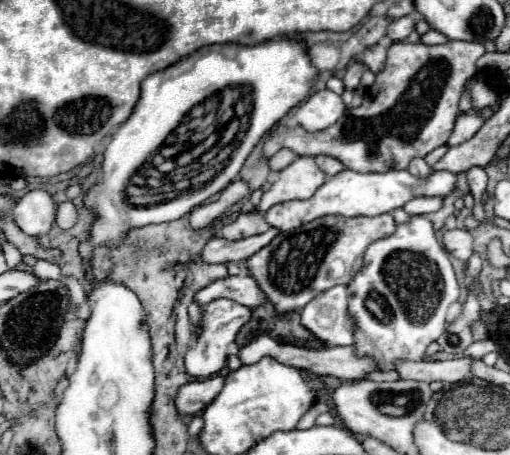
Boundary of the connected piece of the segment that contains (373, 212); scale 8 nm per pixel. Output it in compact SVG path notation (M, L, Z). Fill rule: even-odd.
M342 171L328 179L310 199L306 201L286 201L270 207L266 211L266 223L278 231L290 231L300 227L302 223L310 223L314 219L326 215L342 215L342 217L376 217L388 211L394 211L408 203L414 197L434 197L434 195L450 195L454 191L456 175L448 171L436 171L428 177L428 181L412 177L408 171L388 171L388 173L358 173L358 171Z

